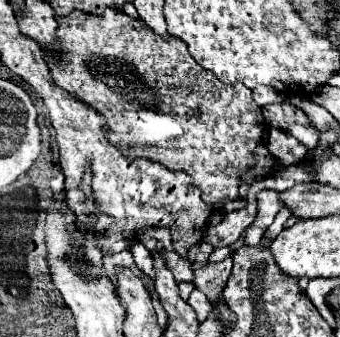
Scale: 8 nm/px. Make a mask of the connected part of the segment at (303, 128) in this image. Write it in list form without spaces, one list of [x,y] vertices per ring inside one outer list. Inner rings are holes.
[[[282,102],[276,106],[266,106],[266,108],[262,108],[262,112],[264,112],[264,118],[270,126],[286,130],[306,148],[318,146],[320,132],[310,124],[310,120],[306,118],[306,114],[302,110],[290,106],[288,102]]]

